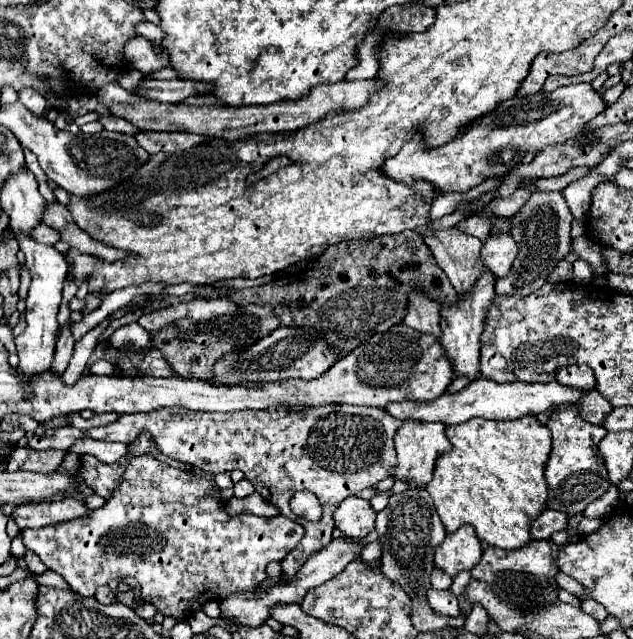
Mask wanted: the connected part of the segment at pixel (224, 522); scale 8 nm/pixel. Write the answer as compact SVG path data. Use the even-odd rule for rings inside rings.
M138 455L130 459L120 485L114 489L104 507L72 521L22 531L26 549L36 553L50 571L64 577L74 593L92 597L96 587L110 585L118 577L132 577L140 583L142 599L154 605L164 617L174 617L176 621L200 611L206 601L218 601L230 593L250 591L262 585L268 579L268 563L282 561L302 537L304 527L284 515L228 515L214 479L170 467L152 455Z

